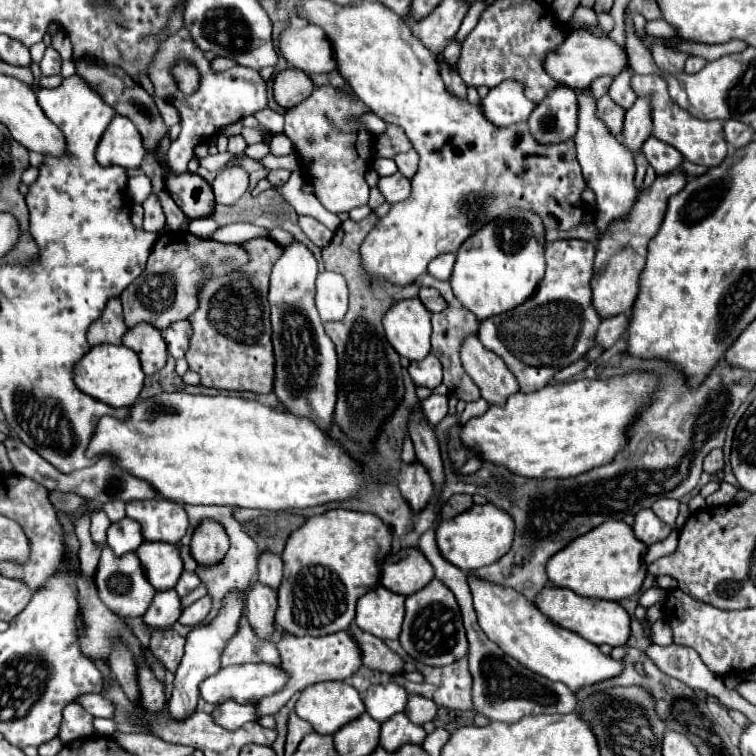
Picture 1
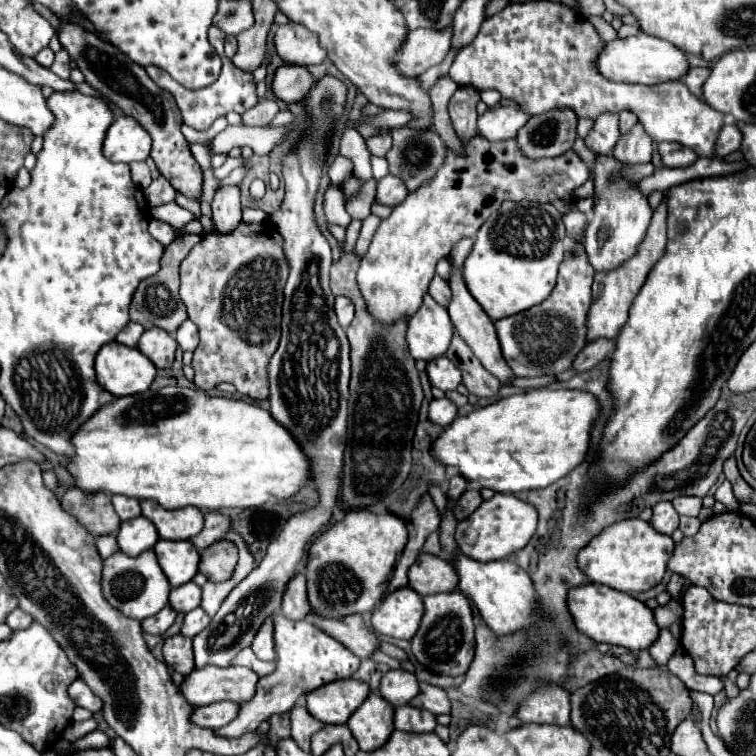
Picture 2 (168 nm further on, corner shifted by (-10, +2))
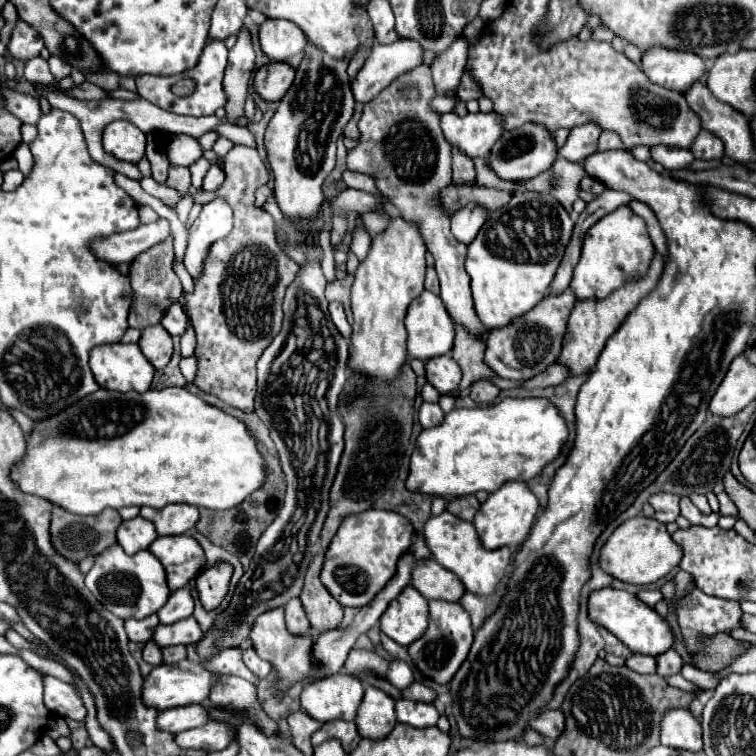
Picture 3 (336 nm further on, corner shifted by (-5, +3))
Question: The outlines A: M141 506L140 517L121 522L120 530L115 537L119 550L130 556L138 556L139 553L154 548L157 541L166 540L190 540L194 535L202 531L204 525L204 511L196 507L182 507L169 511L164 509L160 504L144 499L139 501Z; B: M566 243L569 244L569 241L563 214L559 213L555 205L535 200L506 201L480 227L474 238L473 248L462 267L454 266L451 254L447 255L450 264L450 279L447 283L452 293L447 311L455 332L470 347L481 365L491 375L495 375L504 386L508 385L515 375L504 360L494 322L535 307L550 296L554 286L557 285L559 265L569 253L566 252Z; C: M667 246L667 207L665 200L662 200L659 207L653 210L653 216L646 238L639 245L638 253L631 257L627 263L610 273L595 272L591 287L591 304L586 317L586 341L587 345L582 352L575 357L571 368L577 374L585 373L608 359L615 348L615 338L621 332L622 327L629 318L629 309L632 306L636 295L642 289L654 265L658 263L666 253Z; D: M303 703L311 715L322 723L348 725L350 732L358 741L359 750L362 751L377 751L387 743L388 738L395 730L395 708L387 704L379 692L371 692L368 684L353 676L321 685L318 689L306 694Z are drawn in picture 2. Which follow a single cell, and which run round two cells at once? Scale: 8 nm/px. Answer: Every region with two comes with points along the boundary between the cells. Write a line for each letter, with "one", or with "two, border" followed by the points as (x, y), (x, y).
A: two, border (142, 516), (145, 516), (153, 524), (161, 537)
B: two, border (462, 267), (463, 281), (467, 290), (493, 322)
C: two, border (614, 340), (601, 337), (587, 343)
D: two, border (370, 691), (351, 713), (345, 724)

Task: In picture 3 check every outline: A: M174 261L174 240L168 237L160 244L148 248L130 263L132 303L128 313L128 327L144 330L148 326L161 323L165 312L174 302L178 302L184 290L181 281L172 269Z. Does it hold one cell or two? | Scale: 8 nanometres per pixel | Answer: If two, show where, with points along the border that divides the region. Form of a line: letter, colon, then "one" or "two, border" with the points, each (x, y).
A: one

